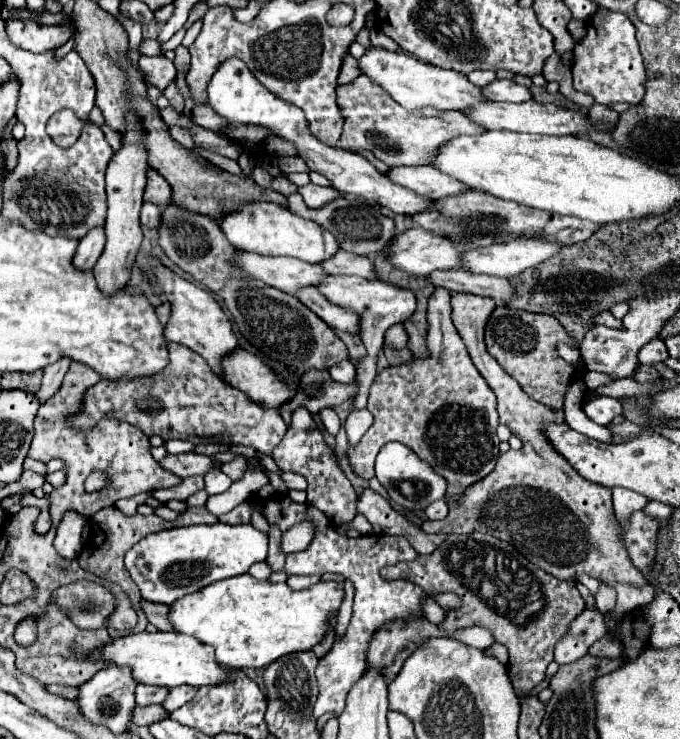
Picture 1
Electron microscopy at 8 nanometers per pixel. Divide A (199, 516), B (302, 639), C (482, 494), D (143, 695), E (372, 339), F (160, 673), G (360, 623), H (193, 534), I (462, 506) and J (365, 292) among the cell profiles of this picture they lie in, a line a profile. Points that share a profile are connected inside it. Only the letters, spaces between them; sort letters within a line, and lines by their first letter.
A
B
C I
D
E J
F
G
H

